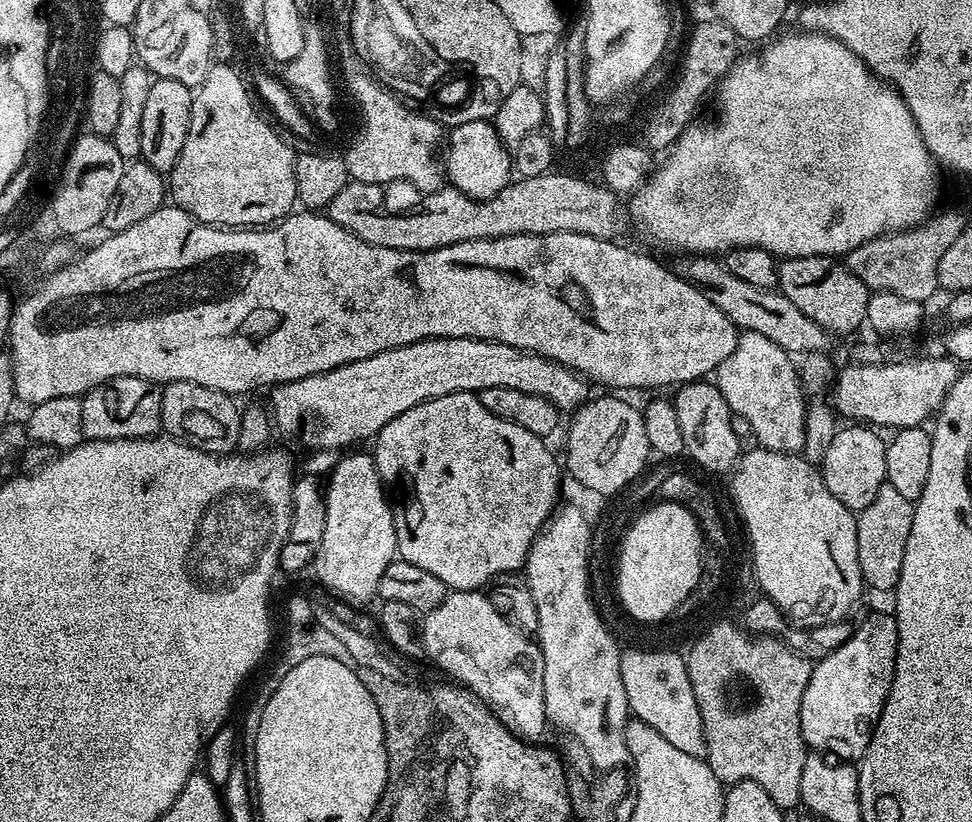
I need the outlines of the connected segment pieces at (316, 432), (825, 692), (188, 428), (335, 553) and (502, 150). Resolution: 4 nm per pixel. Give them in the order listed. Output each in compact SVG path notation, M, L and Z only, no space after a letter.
M434 338L391 348L310 378L277 384L271 389L270 415L275 427L288 436L300 428L312 448L347 449L359 445L356 444L359 440L371 441L386 422L394 422L410 406L446 394L479 394L491 388L526 390L526 394L538 394L558 409L575 410L589 399L588 387L589 381L572 368L533 352L523 352L521 348L493 340Z
M891 611L876 612L860 625L857 623L852 637L842 642L834 654L813 663L800 707L802 738L809 749L840 762L859 761L892 689L897 646L895 615Z
M167 381L160 394L161 429L171 439L183 440L185 444L203 452L235 453L241 409L236 408L236 404L232 400L235 399L229 393L214 390L210 386L198 386L198 382Z
M352 450L344 456L332 468L332 473L329 474L328 480L326 476L326 487L324 488L324 501L326 502L326 530L322 530L322 542L316 551L316 559L314 561L314 569L316 568L315 578L319 583L325 586L328 592L335 594L343 601L351 602L356 606L364 606L371 596L375 597L378 593L378 582L382 578L382 570L386 570L386 566L390 566L392 560L397 559L396 551L396 531L394 530L394 518L392 517L392 505L386 495L384 483L380 480L380 475L376 469L376 461L371 455L368 456L364 452L356 452L360 450Z
M475 120L465 124L457 124L447 133L448 164L446 160L446 176L451 187L458 189L475 200L489 200L507 188L514 176L513 153L509 145L500 141L496 133L495 123L486 120Z

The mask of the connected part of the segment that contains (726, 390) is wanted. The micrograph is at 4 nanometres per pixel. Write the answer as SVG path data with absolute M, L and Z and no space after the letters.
M741 331L734 354L718 365L714 373L716 389L726 398L733 416L747 418L756 435L755 443L775 452L800 454L806 438L808 404L802 376L792 365L793 357L782 346L770 342L763 334Z

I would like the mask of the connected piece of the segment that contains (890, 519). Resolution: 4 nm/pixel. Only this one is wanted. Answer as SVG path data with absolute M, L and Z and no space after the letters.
M884 483L874 502L856 516L858 530L858 566L869 589L891 593L898 586L902 574L902 557L906 555L906 538L910 538L910 526L914 522L913 501L902 498L894 486Z

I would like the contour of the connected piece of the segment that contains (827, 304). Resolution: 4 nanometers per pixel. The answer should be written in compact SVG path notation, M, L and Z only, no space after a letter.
M807 256L806 258L784 258L778 264L778 290L806 318L818 322L829 334L844 336L865 327L868 315L866 306L870 295L862 278L854 278L850 270L835 256Z

